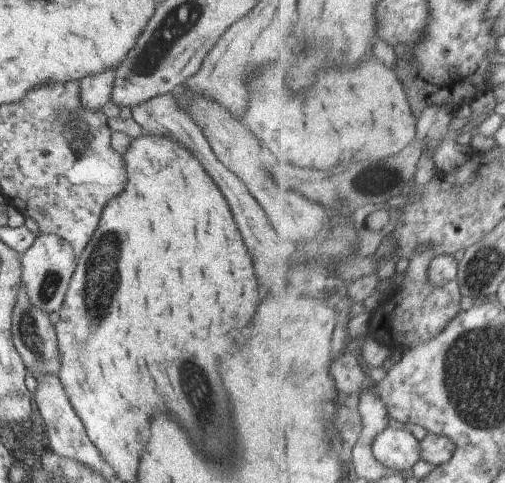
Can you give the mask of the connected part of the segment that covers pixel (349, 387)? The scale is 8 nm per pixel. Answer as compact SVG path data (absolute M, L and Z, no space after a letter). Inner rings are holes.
M354 348L346 351L342 359L334 361L330 367L330 375L336 383L336 389L342 393L361 394L362 387L368 385L368 377L365 370L362 370L356 360Z

